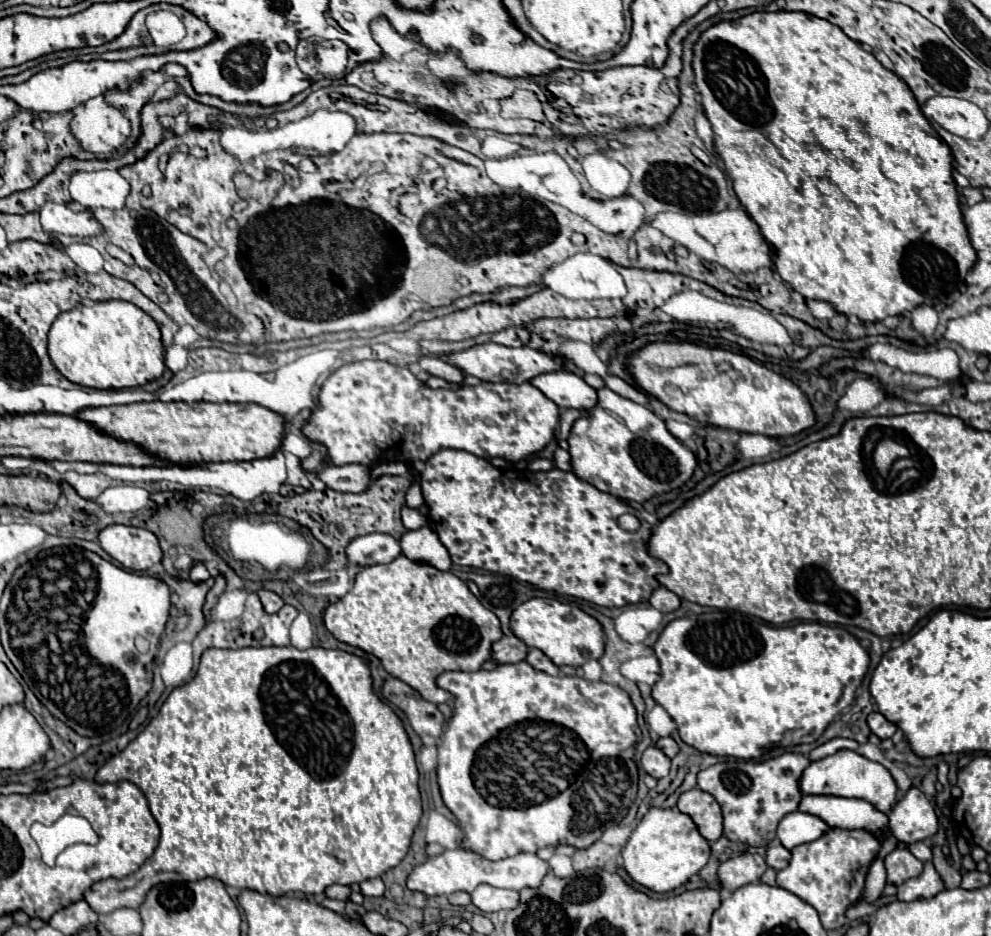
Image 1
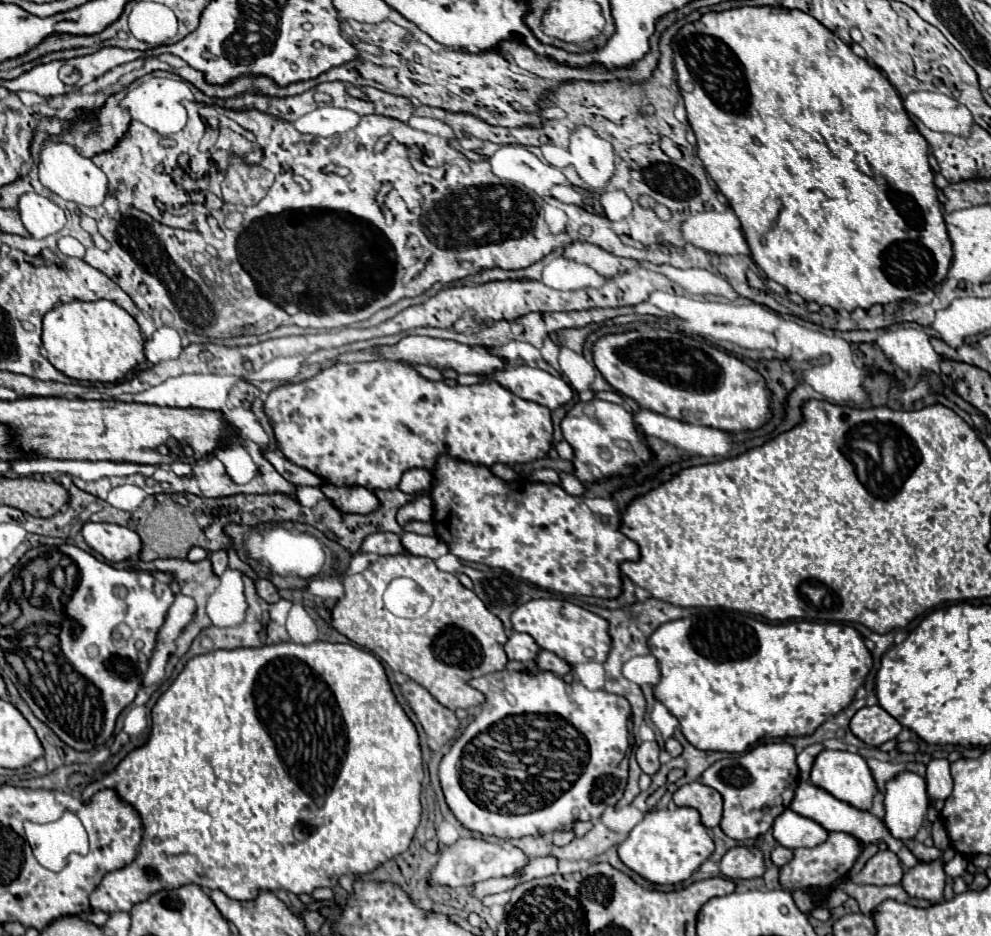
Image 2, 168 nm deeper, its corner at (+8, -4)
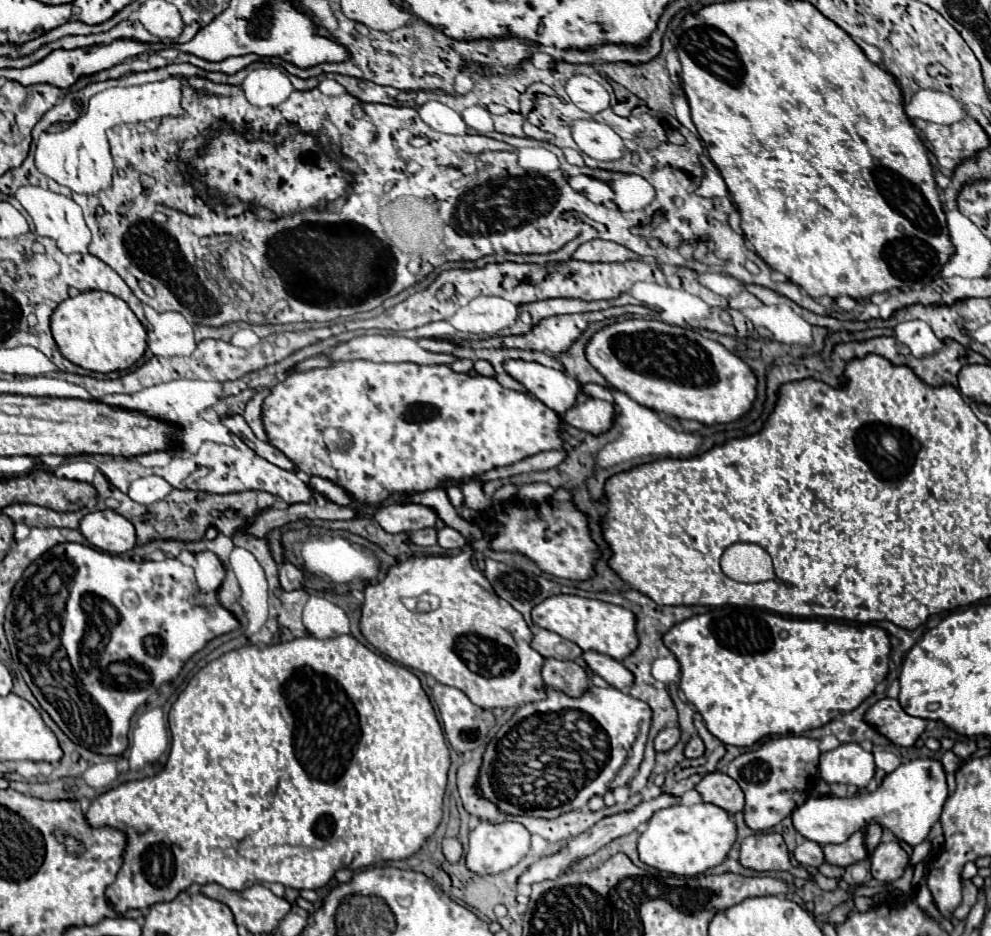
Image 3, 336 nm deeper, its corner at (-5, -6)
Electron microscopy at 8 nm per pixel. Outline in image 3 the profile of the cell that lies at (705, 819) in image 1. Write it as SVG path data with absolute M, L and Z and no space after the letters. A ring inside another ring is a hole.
M721 771L705 775L695 789L701 793L705 803L713 803L729 813L737 813L745 807L745 797L739 783Z

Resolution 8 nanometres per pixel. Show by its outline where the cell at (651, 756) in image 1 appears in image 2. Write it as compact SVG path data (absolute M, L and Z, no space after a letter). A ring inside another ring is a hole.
M646 741L646 743L642 743L642 745L638 747L636 759L638 759L640 769L642 769L646 775L658 773L658 769L660 769L660 759L658 759L658 755L660 755L660 747L658 747L656 741Z

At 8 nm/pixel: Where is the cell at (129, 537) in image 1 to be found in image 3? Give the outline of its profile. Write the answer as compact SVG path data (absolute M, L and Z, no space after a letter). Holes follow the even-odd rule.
M111 509L87 513L79 521L79 531L93 547L107 553L125 553L135 547L135 527Z

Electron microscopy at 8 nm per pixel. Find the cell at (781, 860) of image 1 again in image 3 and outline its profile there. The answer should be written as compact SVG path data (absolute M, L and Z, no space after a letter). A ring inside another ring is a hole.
M803 841L801 845L797 845L795 849L795 859L801 865L809 865L809 867L821 867L825 863L825 855L819 843L815 841Z

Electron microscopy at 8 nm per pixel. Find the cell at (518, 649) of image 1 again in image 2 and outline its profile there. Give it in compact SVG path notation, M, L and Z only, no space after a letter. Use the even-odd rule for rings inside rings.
M512 633L504 645L508 659L524 661L524 659L534 659L534 655L540 651L536 641L526 635L526 633Z

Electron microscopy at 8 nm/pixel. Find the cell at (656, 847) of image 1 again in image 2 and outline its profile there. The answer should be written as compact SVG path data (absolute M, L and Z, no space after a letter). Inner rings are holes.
M690 807L648 811L644 819L618 845L618 855L626 867L656 885L676 885L686 881L714 851L710 831L700 823L698 811Z

